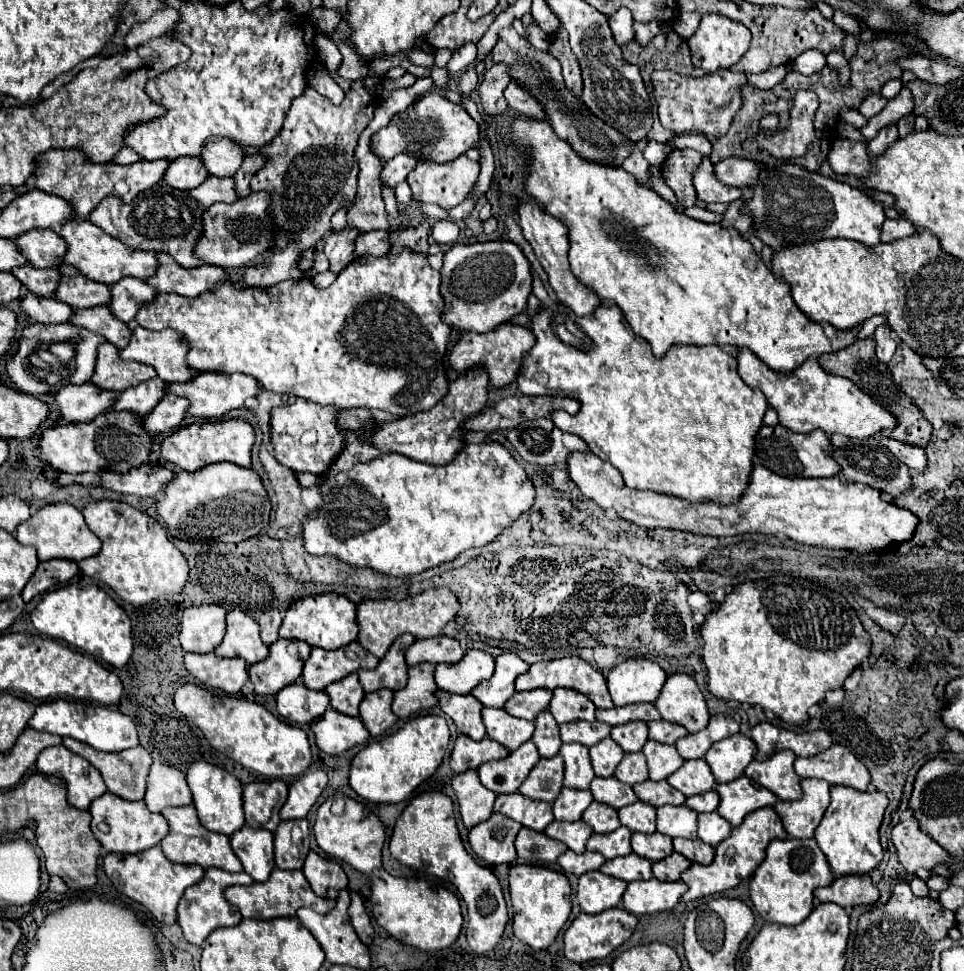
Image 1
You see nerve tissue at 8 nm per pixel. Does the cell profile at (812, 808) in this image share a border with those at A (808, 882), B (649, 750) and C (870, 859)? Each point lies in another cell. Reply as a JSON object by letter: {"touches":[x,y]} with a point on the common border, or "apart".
{"A":{"touches":[800,838]},"B":"apart","C":{"touches":[825,811]}}

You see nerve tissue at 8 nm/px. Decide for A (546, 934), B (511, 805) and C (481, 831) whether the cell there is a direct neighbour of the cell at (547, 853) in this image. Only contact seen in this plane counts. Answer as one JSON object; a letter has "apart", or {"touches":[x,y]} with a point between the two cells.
{"A":{"touches":[537,863]},"B":{"touches":[533,829]},"C":{"touches":[514,843]}}

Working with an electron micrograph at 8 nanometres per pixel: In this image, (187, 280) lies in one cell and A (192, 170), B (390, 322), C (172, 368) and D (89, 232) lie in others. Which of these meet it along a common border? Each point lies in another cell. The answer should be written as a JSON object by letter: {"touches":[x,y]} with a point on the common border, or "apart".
{"A":"apart","B":{"touches":[193,297]},"C":"apart","D":{"touches":[156,269]}}

